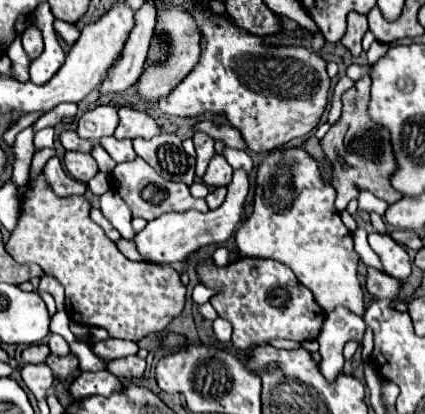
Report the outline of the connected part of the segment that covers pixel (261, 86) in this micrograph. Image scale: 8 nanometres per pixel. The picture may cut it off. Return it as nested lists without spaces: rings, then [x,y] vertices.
[[[204,16],[200,29],[206,36],[206,50],[196,68],[168,96],[158,100],[164,114],[198,116],[206,110],[226,114],[254,152],[272,150],[318,126],[330,88],[324,58],[310,52],[306,62],[294,62],[294,46],[266,46],[224,18]]]

